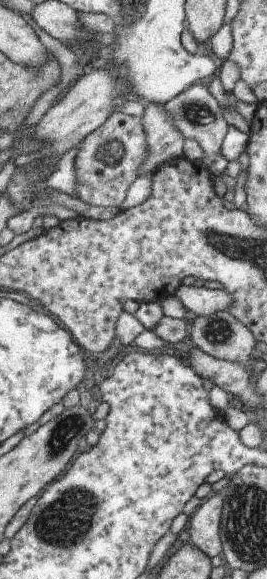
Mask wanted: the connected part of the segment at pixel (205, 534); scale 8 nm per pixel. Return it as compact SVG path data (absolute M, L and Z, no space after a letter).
M222 491L216 492L205 503L201 503L199 508L190 518L188 535L190 542L198 546L210 557L221 556L223 545L221 542L221 515L223 508Z

